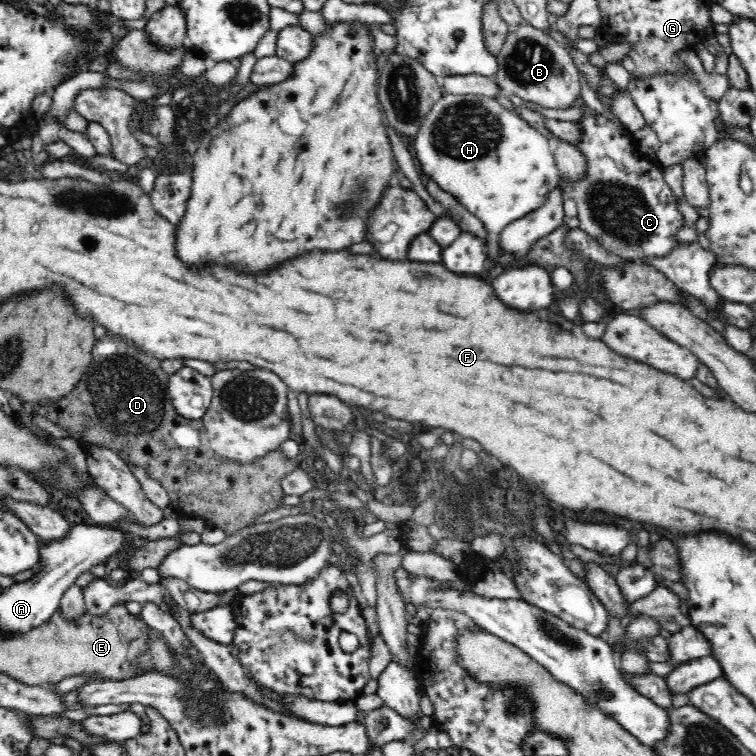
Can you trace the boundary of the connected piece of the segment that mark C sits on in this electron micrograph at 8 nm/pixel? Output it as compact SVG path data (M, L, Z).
M582 95L569 106L582 112L577 121L579 137L574 146L586 161L585 169L573 181L564 177L558 186L564 197L576 202L579 227L587 232L604 250L626 261L636 258L652 261L664 259L683 244L676 234L686 227L686 218L680 210L678 198L662 176L662 167L653 156L644 154L632 134L620 131L620 125L608 115L592 109Z

